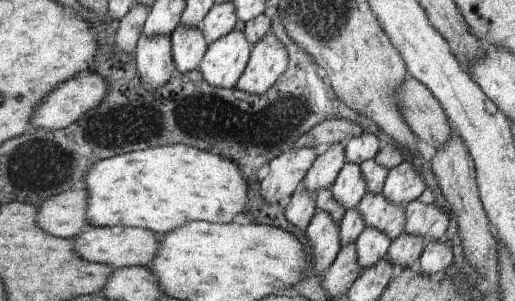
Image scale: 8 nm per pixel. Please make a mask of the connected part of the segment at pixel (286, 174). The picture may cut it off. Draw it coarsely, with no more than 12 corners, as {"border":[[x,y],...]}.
{"border":[[301,147],[277,155],[260,182],[267,203],[286,203],[317,157]]}

